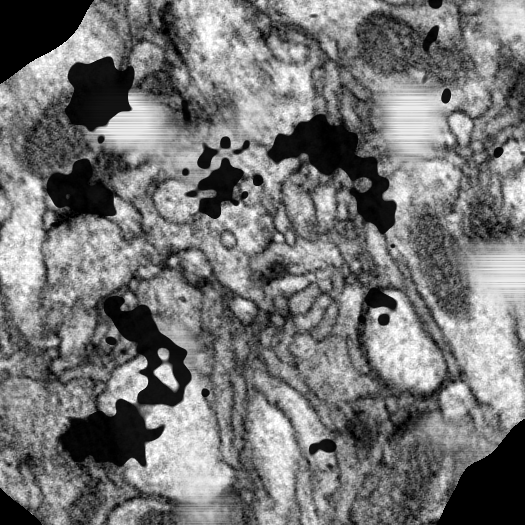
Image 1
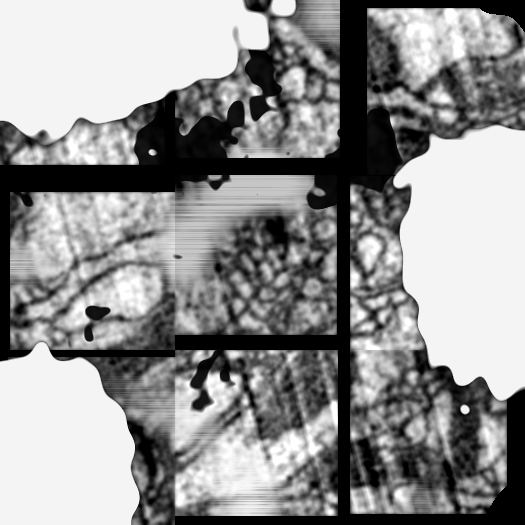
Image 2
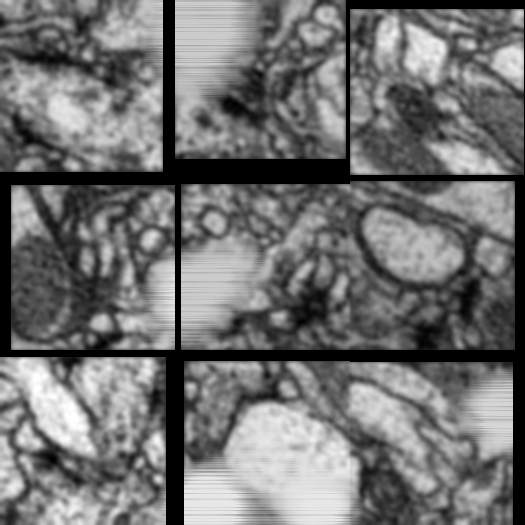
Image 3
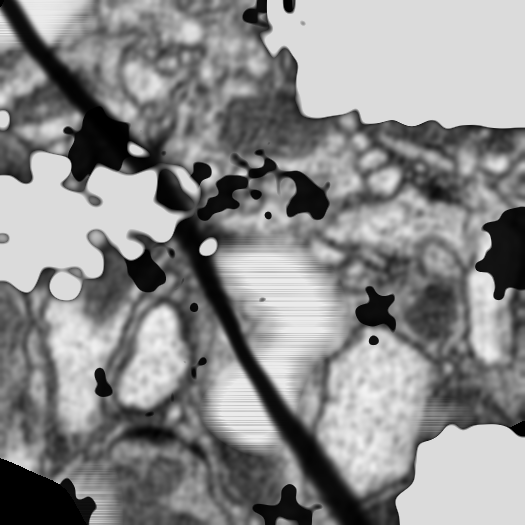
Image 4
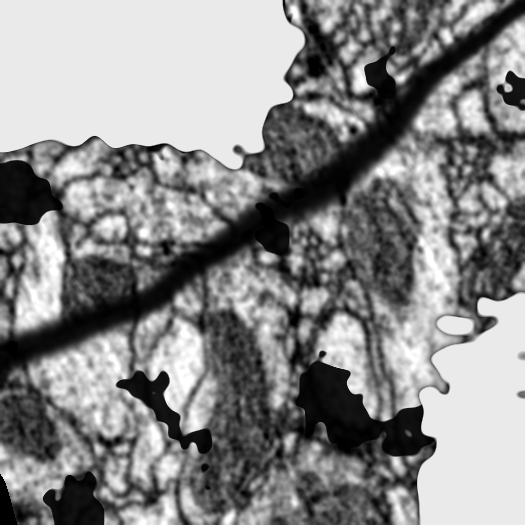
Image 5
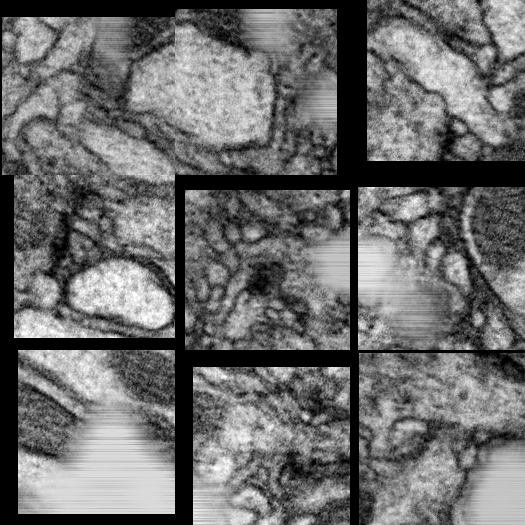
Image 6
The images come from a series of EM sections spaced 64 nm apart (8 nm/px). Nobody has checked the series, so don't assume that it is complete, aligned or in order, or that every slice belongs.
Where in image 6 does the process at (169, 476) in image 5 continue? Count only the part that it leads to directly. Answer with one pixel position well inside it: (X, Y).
(73, 110)

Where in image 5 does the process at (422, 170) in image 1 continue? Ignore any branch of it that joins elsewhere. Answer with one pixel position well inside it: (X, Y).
(467, 243)

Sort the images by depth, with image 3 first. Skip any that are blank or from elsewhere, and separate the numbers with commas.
3, 1, 6, 4, 2, 5

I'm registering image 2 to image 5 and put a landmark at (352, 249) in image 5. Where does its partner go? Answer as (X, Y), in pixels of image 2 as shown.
(295, 357)

